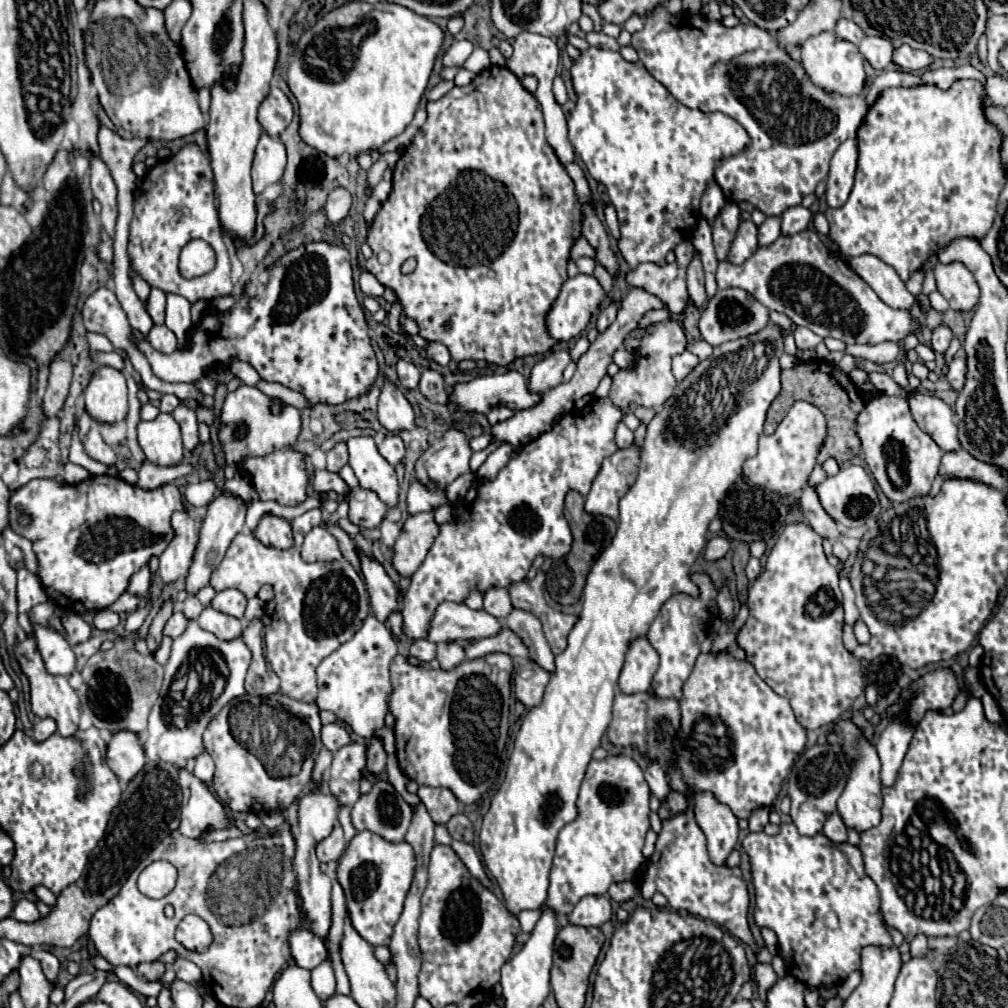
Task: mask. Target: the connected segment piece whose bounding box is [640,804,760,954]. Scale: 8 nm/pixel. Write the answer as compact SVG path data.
M692 804L688 812L674 816L672 820L662 822L662 832L658 834L656 852L646 864L646 872L640 880L640 890L646 900L654 896L654 890L662 892L668 904L676 910L688 910L694 916L710 920L720 928L728 930L732 936L750 944L758 954L758 946L752 940L748 928L748 889L740 874L740 868L714 866L706 852L706 838L698 828L692 812Z

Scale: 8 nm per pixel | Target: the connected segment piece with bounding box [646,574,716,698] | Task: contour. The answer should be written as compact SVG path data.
M694 574L692 580L700 584L700 598L692 598L688 594L674 594L670 600L664 602L664 606L660 608L656 620L650 624L650 630L646 634L650 644L660 654L660 666L652 680L652 692L660 698L680 698L682 696L682 684L690 676L694 662L700 654L698 634L706 628L706 618L710 620L714 616L712 602L716 598L716 590L710 578L704 574Z

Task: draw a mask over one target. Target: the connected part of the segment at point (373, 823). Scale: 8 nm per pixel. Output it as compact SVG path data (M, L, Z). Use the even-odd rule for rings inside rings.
M374 780L374 786L368 794L362 794L352 808L352 824L358 832L370 830L380 834L390 842L402 842L410 826L412 808L410 804L394 790L386 780ZM386 796L394 796L394 804L380 808L380 802Z

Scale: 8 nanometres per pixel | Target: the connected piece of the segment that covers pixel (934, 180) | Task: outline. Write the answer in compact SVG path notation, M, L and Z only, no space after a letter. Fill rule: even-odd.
M958 80L952 84L950 90L940 90L936 86L926 86L926 84L914 86L914 88L888 88L870 106L870 110L858 130L860 158L858 158L858 170L856 170L856 182L854 182L852 194L842 208L838 208L838 210L828 208L824 212L824 216L830 222L830 238L840 246L840 252L846 258L862 256L862 254L878 256L882 262L892 266L902 280L908 280L908 276L912 272L916 272L928 260L928 256L938 254L954 238L960 238L960 236L982 238L990 230L992 220L996 216L996 202L998 202L998 196L1000 196L1004 180L1006 180L1006 172L1004 172L1002 160L1000 160L1000 146L1002 146L1000 132L984 118L984 106L982 106L980 96L982 96L982 84L978 80Z

